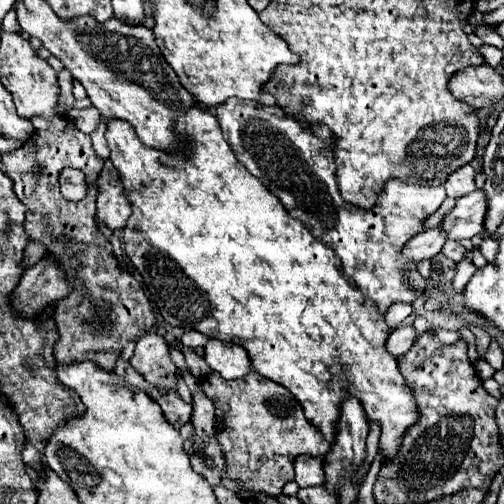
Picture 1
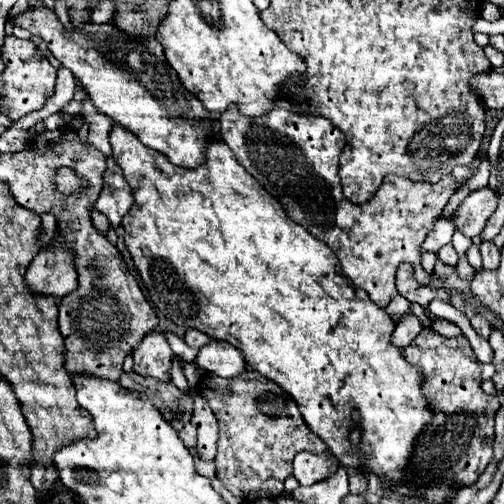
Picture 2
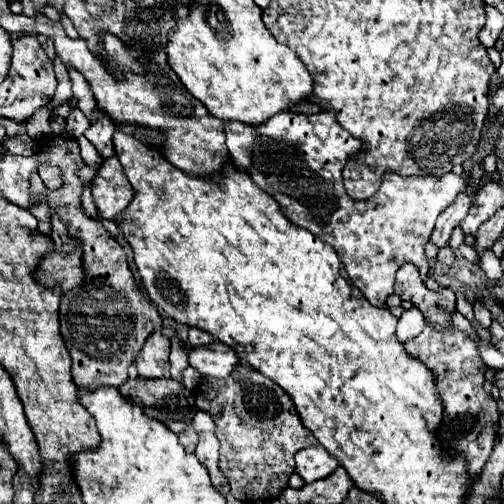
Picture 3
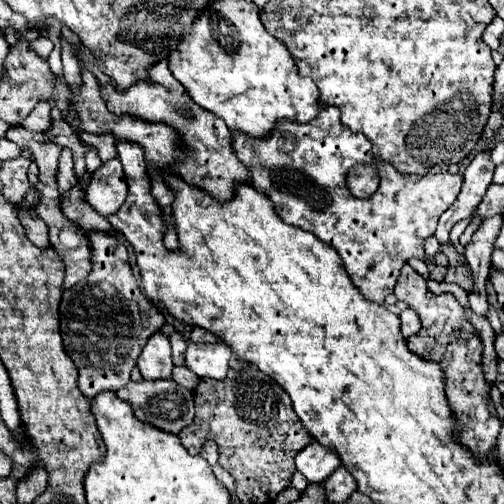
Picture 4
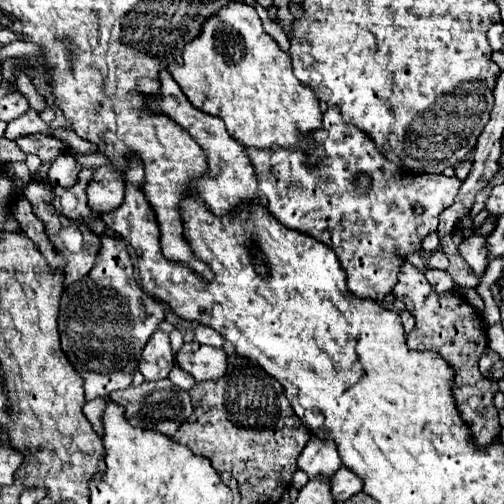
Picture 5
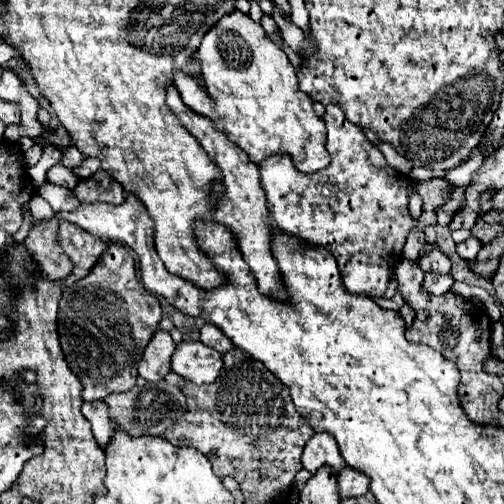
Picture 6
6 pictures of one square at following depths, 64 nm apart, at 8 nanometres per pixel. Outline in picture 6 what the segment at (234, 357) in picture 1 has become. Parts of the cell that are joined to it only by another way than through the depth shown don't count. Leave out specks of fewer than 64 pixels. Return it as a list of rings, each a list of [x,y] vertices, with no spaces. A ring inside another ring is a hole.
[[[180,342],[172,356],[172,372],[194,384],[214,382],[222,366],[222,354],[202,342]]]

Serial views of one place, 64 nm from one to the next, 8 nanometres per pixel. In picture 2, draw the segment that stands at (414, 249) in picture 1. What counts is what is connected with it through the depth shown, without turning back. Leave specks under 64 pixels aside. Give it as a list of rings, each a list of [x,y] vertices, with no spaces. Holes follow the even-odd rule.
[[[450,218],[448,220],[438,220],[434,224],[432,232],[428,232],[428,236],[426,236],[426,240],[424,240],[424,244],[422,244],[420,250],[422,252],[434,252],[434,254],[438,254],[438,250],[452,240],[452,234],[454,234],[452,220]]]

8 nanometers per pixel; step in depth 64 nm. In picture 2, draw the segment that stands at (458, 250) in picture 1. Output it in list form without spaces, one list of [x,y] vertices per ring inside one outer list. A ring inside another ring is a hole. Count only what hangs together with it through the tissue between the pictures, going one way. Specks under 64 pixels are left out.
[[[446,244],[446,246],[438,252],[438,258],[440,258],[442,262],[450,264],[450,266],[456,266],[456,264],[458,264],[458,254],[456,254],[456,250],[454,250],[452,244]]]

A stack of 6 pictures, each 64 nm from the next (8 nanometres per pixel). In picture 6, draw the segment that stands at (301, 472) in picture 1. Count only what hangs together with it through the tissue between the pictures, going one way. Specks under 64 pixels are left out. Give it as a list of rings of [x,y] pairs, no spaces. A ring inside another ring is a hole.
[[[314,434],[308,444],[304,446],[304,454],[302,454],[302,468],[306,468],[310,474],[316,474],[318,468],[328,466],[334,474],[340,472],[340,468],[344,468],[344,460],[338,452],[338,444],[332,436],[328,434]]]

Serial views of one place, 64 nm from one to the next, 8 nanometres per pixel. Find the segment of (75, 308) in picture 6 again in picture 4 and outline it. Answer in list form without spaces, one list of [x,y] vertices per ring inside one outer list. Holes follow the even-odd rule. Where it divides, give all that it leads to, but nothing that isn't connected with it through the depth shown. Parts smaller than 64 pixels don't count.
[[[84,230],[84,236],[88,236],[90,248],[92,248],[92,272],[88,274],[88,278],[84,282],[64,290],[62,302],[60,302],[60,332],[66,342],[66,352],[78,368],[78,388],[82,390],[84,396],[92,398],[102,390],[118,390],[130,382],[130,372],[136,366],[136,360],[138,360],[146,340],[154,332],[160,332],[160,328],[164,324],[164,316],[140,292],[140,288],[134,280],[134,274],[130,270],[130,264],[128,264],[126,246],[110,232]]]

